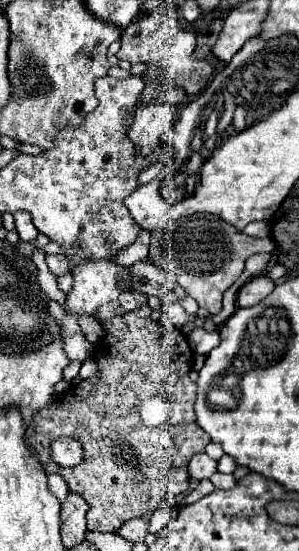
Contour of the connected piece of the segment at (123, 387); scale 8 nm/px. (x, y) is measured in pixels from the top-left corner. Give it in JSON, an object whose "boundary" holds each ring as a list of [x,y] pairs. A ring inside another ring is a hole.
{"boundary":[[[144,305],[132,313],[124,313],[124,315],[118,315],[118,317],[112,317],[110,321],[102,323],[104,327],[104,337],[94,345],[92,349],[92,359],[98,363],[98,373],[92,377],[92,379],[84,379],[80,381],[78,385],[70,387],[66,393],[54,397],[46,407],[42,407],[40,411],[34,413],[30,425],[28,425],[28,443],[32,445],[34,449],[34,455],[42,461],[46,473],[58,473],[70,487],[70,491],[74,491],[76,495],[80,495],[86,503],[88,503],[88,529],[90,531],[102,531],[102,533],[116,533],[126,521],[134,519],[134,517],[142,517],[150,511],[156,511],[158,505],[162,503],[162,499],[168,497],[168,491],[172,491],[172,495],[180,495],[184,491],[188,491],[188,485],[190,485],[190,475],[188,475],[188,463],[190,459],[196,455],[196,453],[202,453],[204,447],[210,443],[210,435],[198,427],[196,423],[196,415],[194,415],[194,405],[196,405],[196,383],[190,381],[188,373],[192,369],[192,349],[188,345],[188,339],[182,335],[182,331],[178,331],[174,325],[170,323],[154,323],[150,319],[150,307]],[[60,437],[72,437],[72,439],[78,439],[84,447],[84,461],[76,467],[70,467],[70,469],[64,469],[64,467],[58,467],[52,459],[50,459],[50,443],[60,439]]]}

